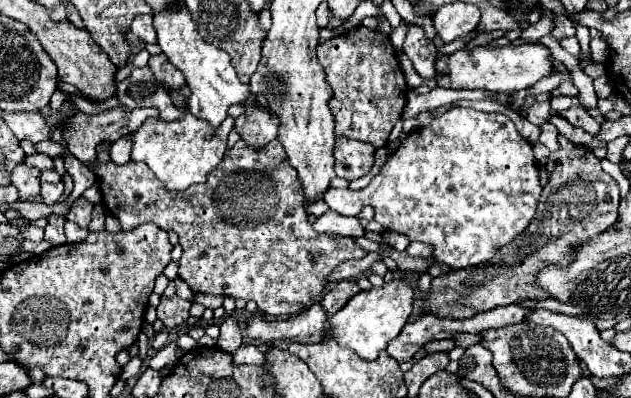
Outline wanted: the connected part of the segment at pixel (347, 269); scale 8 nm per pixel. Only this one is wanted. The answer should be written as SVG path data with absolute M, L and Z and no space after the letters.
M368 253L366 257L362 259L356 259L356 261L346 261L342 265L336 267L336 271L330 273L330 281L342 281L342 279L356 279L358 275L364 275L366 271L370 271L370 267L374 263L382 263L382 255L378 253Z

